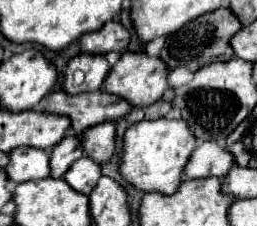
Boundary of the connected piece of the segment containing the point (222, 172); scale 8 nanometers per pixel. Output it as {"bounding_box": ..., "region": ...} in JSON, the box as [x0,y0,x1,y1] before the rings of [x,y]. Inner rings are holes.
{"bounding_box":[185,141,235,179],"region":[[[205,141],[193,151],[193,157],[189,159],[189,165],[185,169],[185,177],[195,179],[215,175],[223,179],[233,165],[235,157],[227,151],[225,145],[219,145],[217,141]]]}

